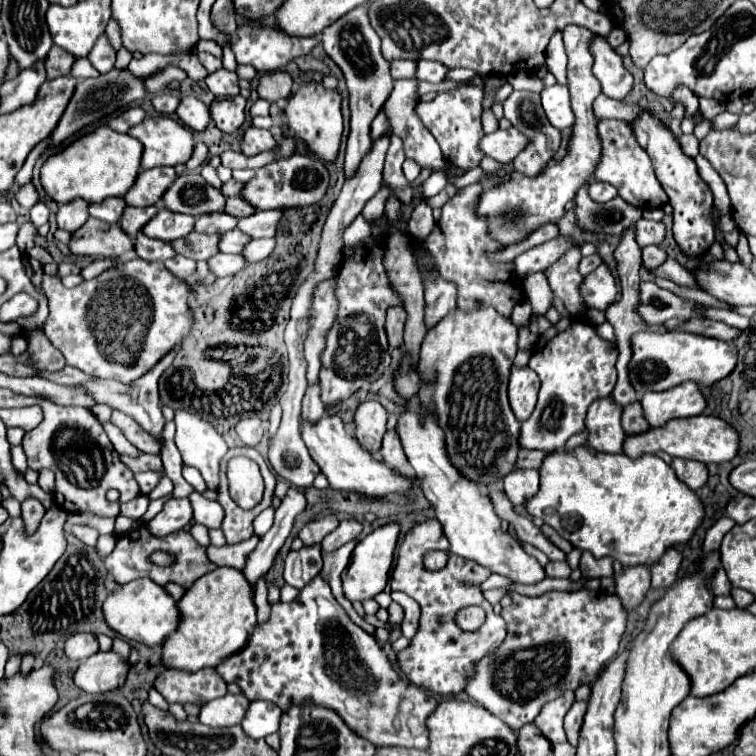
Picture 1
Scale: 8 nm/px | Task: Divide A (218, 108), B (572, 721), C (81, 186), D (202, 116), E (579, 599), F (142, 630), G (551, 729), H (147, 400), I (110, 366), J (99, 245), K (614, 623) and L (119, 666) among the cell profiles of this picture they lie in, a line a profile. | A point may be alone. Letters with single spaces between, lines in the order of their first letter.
A
B
C
D
E K
F
G
H
I
J
L

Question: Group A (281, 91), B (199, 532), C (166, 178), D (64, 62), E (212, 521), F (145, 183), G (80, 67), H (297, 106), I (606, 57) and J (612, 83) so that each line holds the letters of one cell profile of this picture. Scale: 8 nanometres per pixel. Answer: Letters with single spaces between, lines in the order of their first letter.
A
B
C F
D
E
G
H
I J

